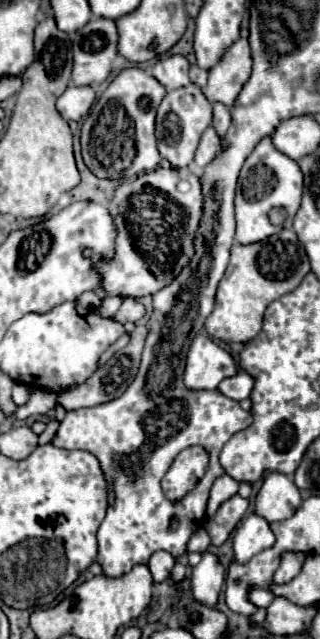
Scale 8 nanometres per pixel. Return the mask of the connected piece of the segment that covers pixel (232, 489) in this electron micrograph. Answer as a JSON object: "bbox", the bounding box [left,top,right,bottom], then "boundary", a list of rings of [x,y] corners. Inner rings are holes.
{"bbox":[205,475,239,519],"boundary":[[[223,475],[219,477],[213,487],[211,487],[211,495],[209,495],[209,503],[207,503],[207,513],[205,517],[211,519],[215,515],[215,511],[227,501],[231,499],[233,495],[237,495],[239,491],[239,483],[235,483],[235,479],[231,479],[229,475]]]}

